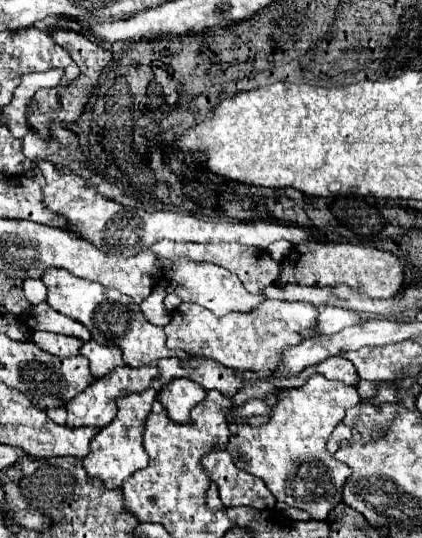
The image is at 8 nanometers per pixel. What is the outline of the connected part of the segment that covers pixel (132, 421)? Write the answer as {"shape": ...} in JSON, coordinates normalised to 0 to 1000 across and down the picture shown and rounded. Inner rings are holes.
{"shape":[[[363,719],[325,734],[287,734],[277,742],[277,775],[268,779],[268,786],[239,797],[239,805],[230,805],[230,812],[216,816],[216,838],[206,849],[197,849],[197,868],[216,887],[244,890],[249,905],[277,909],[325,872],[348,868],[353,846],[339,835],[339,786],[348,779],[348,768],[367,738],[372,738],[372,727]]]}

